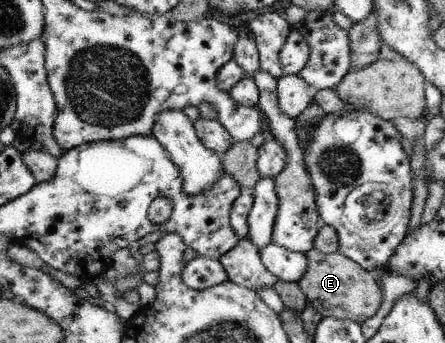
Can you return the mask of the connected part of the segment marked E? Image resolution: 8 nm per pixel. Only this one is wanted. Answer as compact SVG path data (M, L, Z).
M313 248L305 254L309 264L308 271L298 285L306 295L307 301L314 305L314 309L322 318L332 316L356 321L358 325L362 325L376 315L383 301L383 293L373 273L366 271L355 260L339 251L325 254Z

